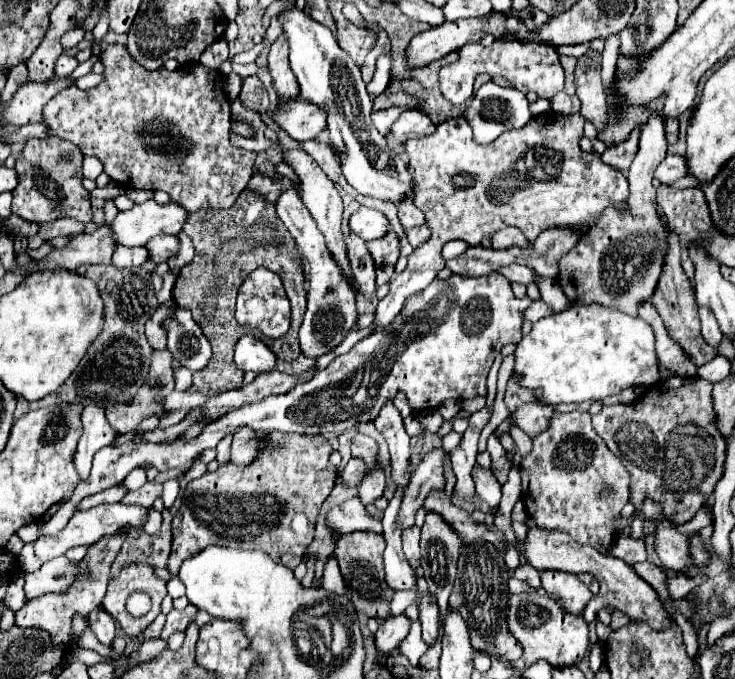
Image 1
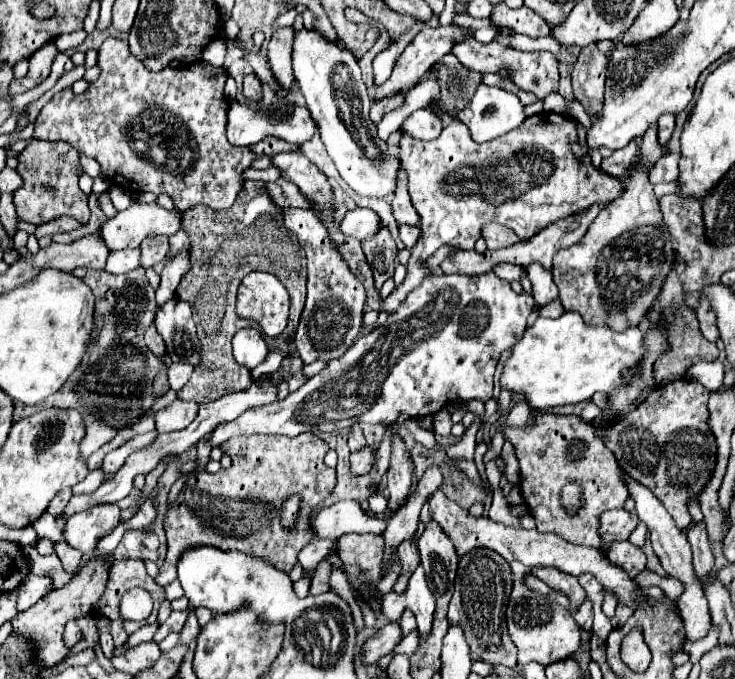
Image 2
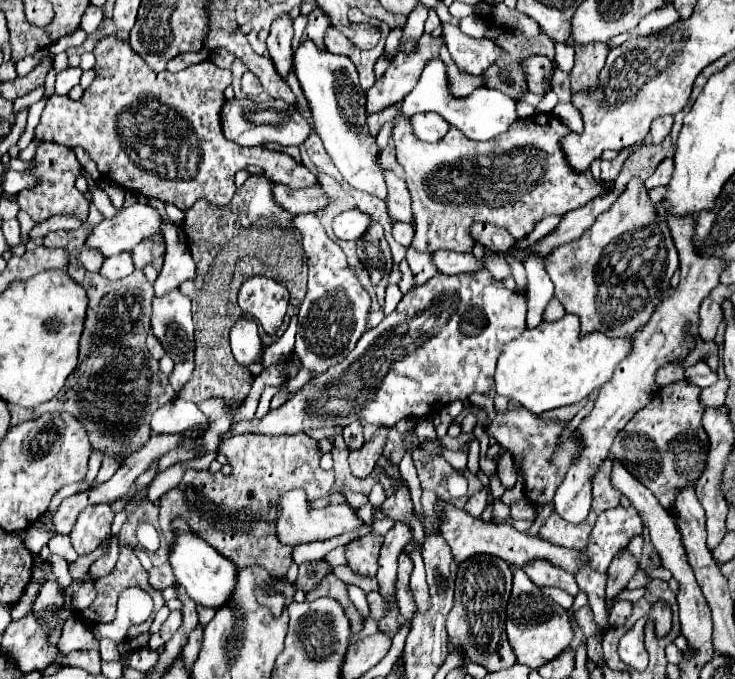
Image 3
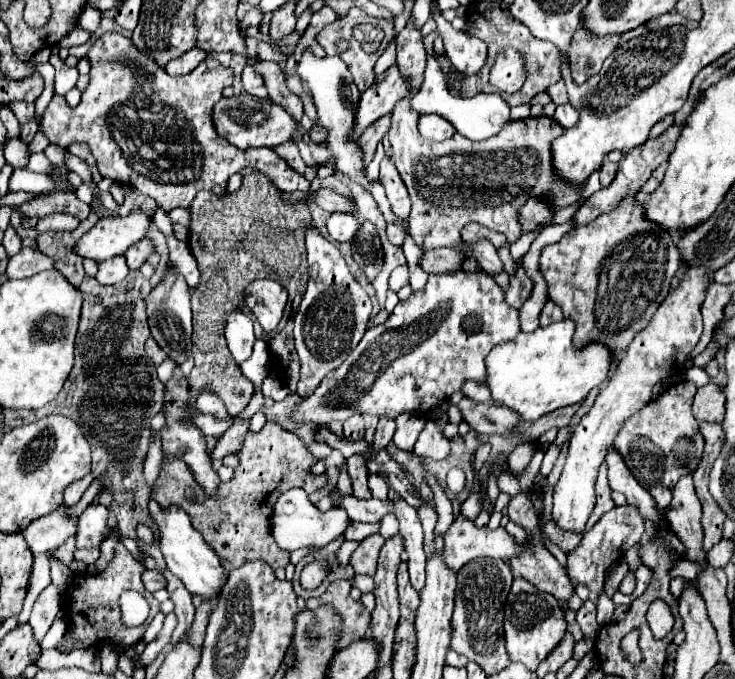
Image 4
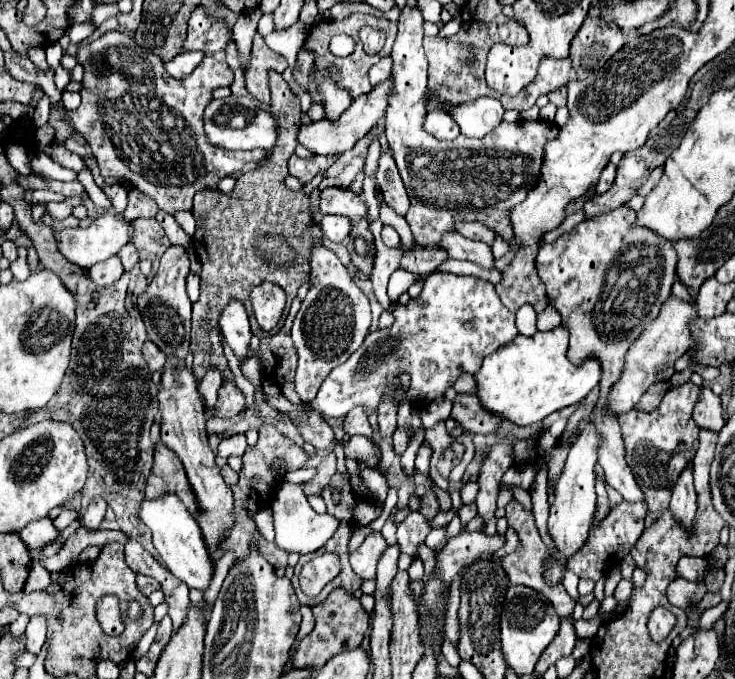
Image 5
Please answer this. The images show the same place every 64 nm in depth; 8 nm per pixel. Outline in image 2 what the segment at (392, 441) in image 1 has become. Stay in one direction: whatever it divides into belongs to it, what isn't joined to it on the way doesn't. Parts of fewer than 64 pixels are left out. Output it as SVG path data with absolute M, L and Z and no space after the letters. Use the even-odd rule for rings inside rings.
M400 436L394 438L394 452L392 452L392 464L388 470L388 486L390 486L390 500L388 510L396 512L402 508L410 496L410 454L406 452L406 446Z

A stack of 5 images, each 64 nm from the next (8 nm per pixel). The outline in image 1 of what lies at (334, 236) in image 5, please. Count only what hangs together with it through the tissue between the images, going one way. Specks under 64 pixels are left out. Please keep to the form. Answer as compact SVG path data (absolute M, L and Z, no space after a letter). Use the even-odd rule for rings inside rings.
M360 206L348 220L348 226L354 234L358 234L362 240L376 240L388 232L388 220L382 212Z

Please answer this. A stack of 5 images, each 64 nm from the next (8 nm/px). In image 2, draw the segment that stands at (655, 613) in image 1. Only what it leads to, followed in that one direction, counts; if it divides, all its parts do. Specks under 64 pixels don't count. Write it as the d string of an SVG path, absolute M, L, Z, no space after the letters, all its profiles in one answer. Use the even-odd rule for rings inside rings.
M432 494L432 498L430 498L430 514L440 524L442 532L454 542L454 548L456 548L458 556L464 556L474 548L488 548L488 550L498 552L508 562L514 562L514 560L522 562L526 568L554 566L554 568L558 568L558 570L562 570L566 574L592 572L604 584L606 592L616 594L618 602L636 608L636 604L640 604L640 600L644 600L644 596L636 596L636 582L630 580L628 574L622 568L610 564L610 560L606 556L600 556L600 552L596 548L568 544L566 540L560 540L560 536L542 534L536 528L534 530L510 528L510 526L504 526L504 524L496 524L486 516L474 518L468 510L460 508L456 502L448 500L444 494ZM584 602L580 608L574 613L572 616L576 622L578 622L578 626L580 628L584 628L586 632L590 632L593 626L593 611L592 606L588 604L588 602Z

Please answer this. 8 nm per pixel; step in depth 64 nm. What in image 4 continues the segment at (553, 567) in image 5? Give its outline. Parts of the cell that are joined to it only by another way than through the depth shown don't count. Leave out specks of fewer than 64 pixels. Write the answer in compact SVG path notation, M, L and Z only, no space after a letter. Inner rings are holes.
M684 272L682 284L676 290L670 290L650 324L640 334L636 334L636 338L624 354L624 360L614 370L614 376L606 380L606 384L602 386L596 404L580 420L570 440L566 466L558 484L554 486L552 522L556 522L558 528L578 534L584 532L586 522L596 504L594 482L598 476L598 468L604 462L604 452L608 450L608 444L614 442L620 424L648 404L648 400L652 398L652 386L660 380L678 374L684 368L686 354L692 352L702 334L700 304L704 300L704 288L710 280L710 276L700 276L700 272Z

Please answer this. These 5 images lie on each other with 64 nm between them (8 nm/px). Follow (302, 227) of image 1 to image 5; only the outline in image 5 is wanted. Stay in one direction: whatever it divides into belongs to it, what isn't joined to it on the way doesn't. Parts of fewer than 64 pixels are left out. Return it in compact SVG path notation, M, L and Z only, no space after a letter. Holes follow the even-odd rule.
M324 246L312 250L310 290L292 324L292 340L298 350L296 392L304 404L310 404L326 376L356 352L370 330L370 304L354 284L338 256Z

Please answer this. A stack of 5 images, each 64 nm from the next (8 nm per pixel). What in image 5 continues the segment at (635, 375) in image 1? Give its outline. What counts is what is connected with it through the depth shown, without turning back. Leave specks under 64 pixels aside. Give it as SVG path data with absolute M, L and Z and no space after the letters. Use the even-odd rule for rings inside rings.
M564 326L550 332L536 332L530 338L516 336L510 344L486 356L482 368L474 374L480 406L494 416L526 426L544 420L560 408L582 402L584 396L598 386L600 366L594 360L586 360L584 366L572 366L572 362L566 360L566 350L568 330Z

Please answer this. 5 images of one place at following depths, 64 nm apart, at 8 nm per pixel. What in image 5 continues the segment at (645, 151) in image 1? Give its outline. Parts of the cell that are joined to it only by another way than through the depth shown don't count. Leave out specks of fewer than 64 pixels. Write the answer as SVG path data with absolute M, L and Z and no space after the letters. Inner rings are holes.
M620 206L608 214L594 216L590 220L584 220L582 224L574 226L570 232L564 232L556 242L542 244L536 256L536 270L540 280L546 286L550 306L554 306L562 316L562 326L570 332L570 344L568 344L568 360L572 364L580 366L584 360L594 358L600 362L602 378L600 378L600 398L596 402L596 408L592 410L592 424L596 428L596 434L602 436L602 442L598 446L598 464L606 472L606 482L622 494L626 502L638 502L644 500L640 486L636 484L632 470L628 468L624 460L624 442L620 436L620 426L616 414L608 408L608 392L618 382L622 368L624 368L624 356L628 348L638 340L638 336L644 332L646 324L650 324L662 304L670 296L670 288L676 278L676 250L668 240L660 240L660 236L652 236L652 232L644 228L632 228L632 220L636 220L636 212L628 206Z

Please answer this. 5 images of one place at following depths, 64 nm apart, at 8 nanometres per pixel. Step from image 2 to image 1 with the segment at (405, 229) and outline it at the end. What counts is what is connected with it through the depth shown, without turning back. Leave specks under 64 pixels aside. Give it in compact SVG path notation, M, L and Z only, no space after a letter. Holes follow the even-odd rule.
M428 226L408 228L406 230L406 238L408 238L408 242L410 242L412 248L418 248L420 244L424 244L424 240L428 240Z

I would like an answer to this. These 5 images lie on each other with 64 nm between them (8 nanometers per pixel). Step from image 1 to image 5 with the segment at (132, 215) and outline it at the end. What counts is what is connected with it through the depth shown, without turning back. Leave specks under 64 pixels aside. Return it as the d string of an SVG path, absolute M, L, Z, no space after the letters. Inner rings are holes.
M104 214L104 216L96 218L96 220L92 220L92 224L90 224L88 228L80 228L80 226L78 226L78 228L54 230L54 238L56 238L56 242L58 242L60 254L62 254L68 262L72 262L72 264L76 264L76 266L80 266L80 268L90 268L90 266L94 266L94 264L98 264L98 262L108 260L110 256L116 256L118 250L120 250L124 244L128 244L130 236L132 236L130 224L124 222L124 220L120 220L120 218L114 216L114 214Z

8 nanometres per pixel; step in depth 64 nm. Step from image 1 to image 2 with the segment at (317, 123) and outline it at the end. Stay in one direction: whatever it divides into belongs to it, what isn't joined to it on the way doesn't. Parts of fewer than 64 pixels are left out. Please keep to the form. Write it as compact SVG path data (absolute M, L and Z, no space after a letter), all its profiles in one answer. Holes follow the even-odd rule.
M286 98L274 100L270 106L252 106L246 102L230 102L228 108L228 124L226 124L226 136L230 144L234 146L252 146L266 136L280 138L284 142L292 144L304 144L316 134L316 126L312 124L312 116L308 116L308 110L304 106L294 106ZM278 114L278 116L276 116Z

